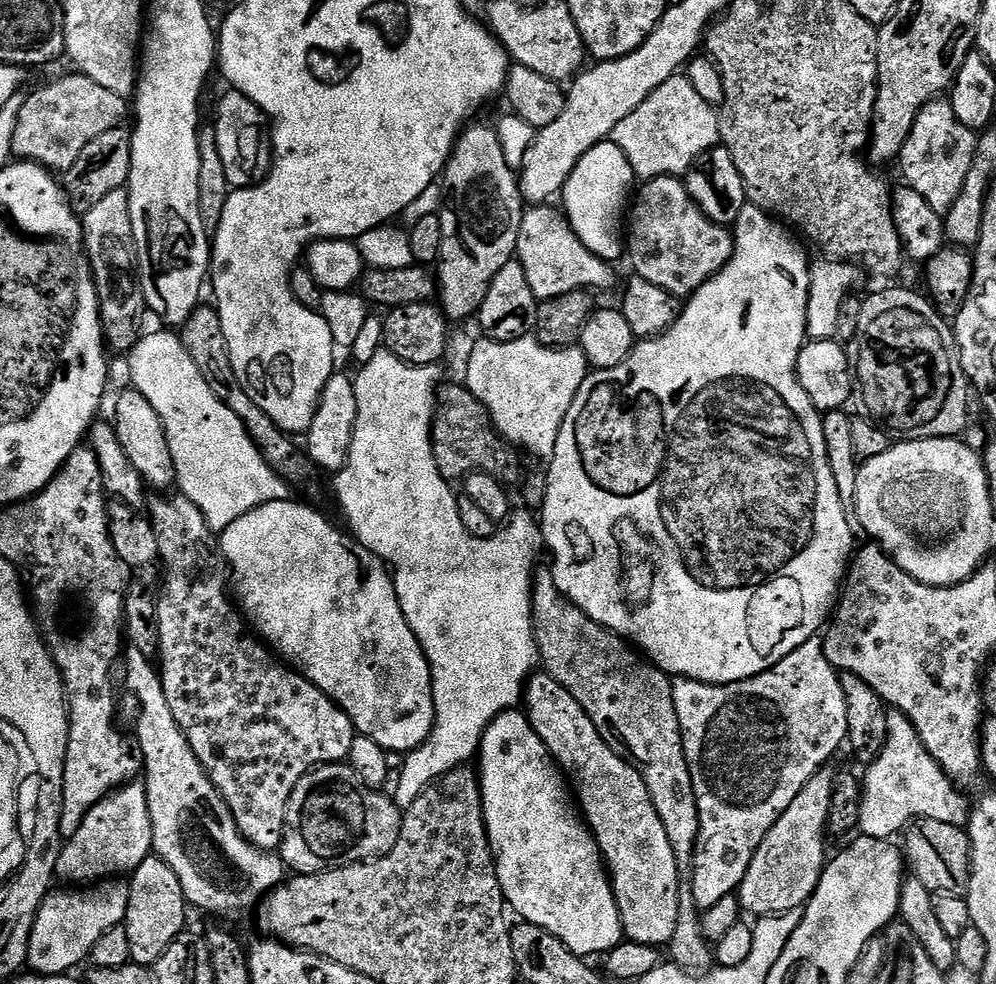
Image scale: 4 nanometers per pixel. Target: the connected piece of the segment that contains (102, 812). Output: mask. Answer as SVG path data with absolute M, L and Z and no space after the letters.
M133 782L124 785L123 788L117 788L102 802L98 802L98 806L94 806L90 814L82 818L80 829L63 841L56 863L56 876L59 879L69 880L67 883L72 886L84 886L89 882L120 878L125 874L131 874L152 851L152 818L148 805L148 790L143 783Z

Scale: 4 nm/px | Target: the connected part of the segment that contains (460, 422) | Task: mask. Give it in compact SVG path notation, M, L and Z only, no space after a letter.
M441 383L437 387L436 414L432 418L432 449L438 470L449 482L463 481L471 472L488 472L508 486L521 479L521 453L513 445L502 443L492 427L486 406L478 402L478 398L474 398L472 391L463 383Z

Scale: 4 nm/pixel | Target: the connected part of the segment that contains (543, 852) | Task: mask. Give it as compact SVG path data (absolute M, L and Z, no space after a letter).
M509 710L490 722L480 739L479 760L488 840L496 857L496 873L504 899L511 911L516 911L521 921L550 930L550 934L557 936L574 953L606 954L616 948L622 942L624 928L620 925L620 911L604 855L570 795L569 781L523 711Z

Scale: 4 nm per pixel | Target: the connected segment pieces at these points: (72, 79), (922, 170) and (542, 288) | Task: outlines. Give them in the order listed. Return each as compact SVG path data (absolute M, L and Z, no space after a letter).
M79 74L60 76L37 92L24 96L22 110L12 139L12 155L17 161L40 164L53 174L63 174L78 162L78 154L106 130L114 130L125 123L124 115L130 112L127 99L111 90L98 86L94 78Z
M948 98L931 100L914 118L914 130L906 138L898 157L900 172L904 175L903 183L918 190L926 203L939 216L944 216L954 206L962 186L966 183L966 173L970 171L970 162L974 162L977 133L967 128L958 120Z
M538 204L529 207L522 218L522 226L518 226L515 259L520 261L522 270L526 270L530 290L534 290L537 301L553 300L579 288L597 290L610 287L616 280L613 265L586 250L582 238L574 234L567 216L559 207L552 207L556 206Z

